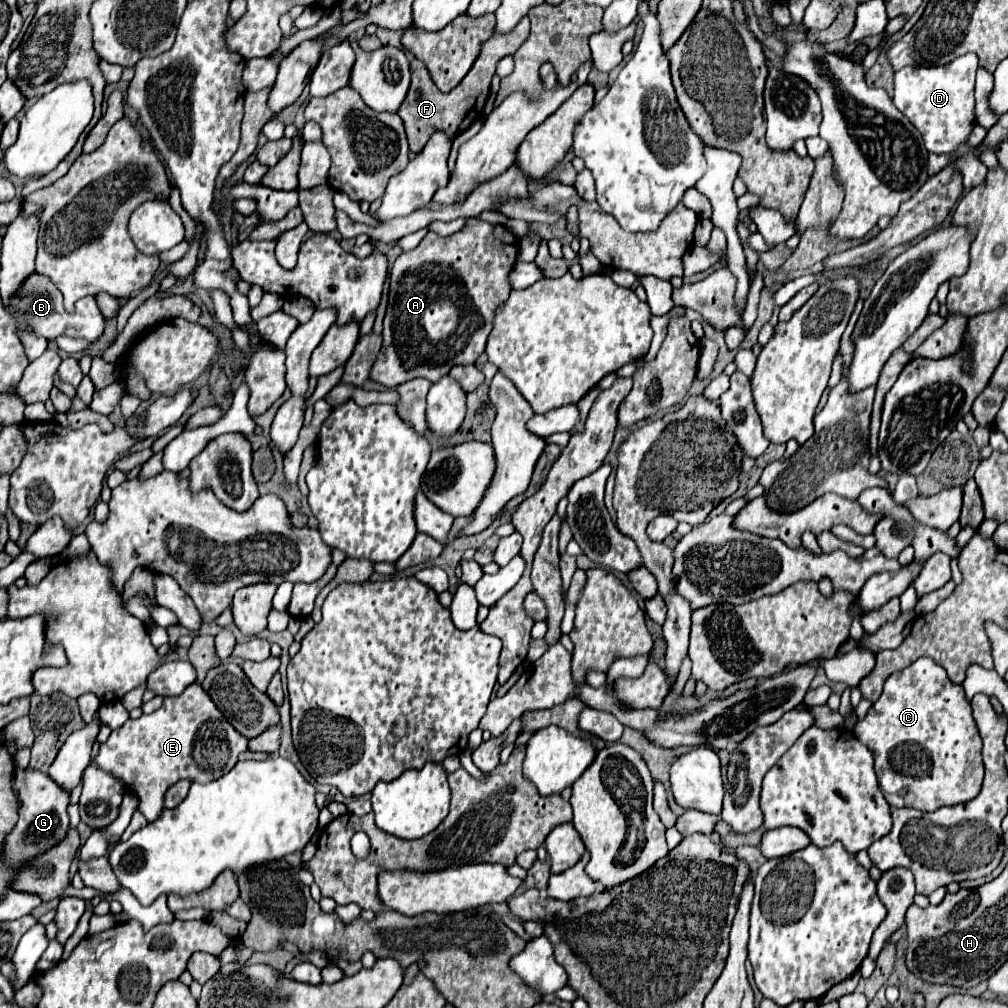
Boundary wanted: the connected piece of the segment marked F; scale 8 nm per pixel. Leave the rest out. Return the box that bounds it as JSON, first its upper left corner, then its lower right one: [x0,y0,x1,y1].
[398,17,530,153]

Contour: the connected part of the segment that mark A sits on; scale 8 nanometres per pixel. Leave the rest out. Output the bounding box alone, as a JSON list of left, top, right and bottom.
[370,217,518,387]

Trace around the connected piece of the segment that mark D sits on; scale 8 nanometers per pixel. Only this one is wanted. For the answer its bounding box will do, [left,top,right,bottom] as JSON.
[894,53,986,191]

